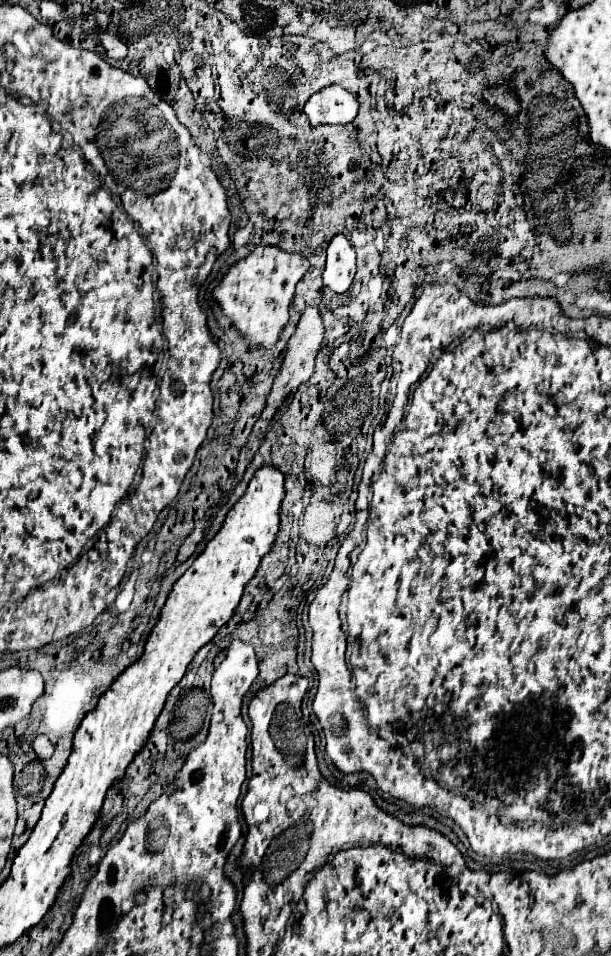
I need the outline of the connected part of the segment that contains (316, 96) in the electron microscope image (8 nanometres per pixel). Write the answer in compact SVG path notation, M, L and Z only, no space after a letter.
M338 84L314 92L304 106L304 114L308 116L312 126L350 124L356 118L356 112L358 112L358 102L354 94Z

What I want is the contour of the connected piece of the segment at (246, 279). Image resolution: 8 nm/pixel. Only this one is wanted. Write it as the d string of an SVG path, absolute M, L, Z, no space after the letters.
M258 244L246 258L228 268L220 284L214 288L212 298L220 306L222 314L242 334L248 346L270 352L276 348L284 326L288 324L288 306L294 298L294 288L306 274L310 262L302 254L284 252L278 246Z

